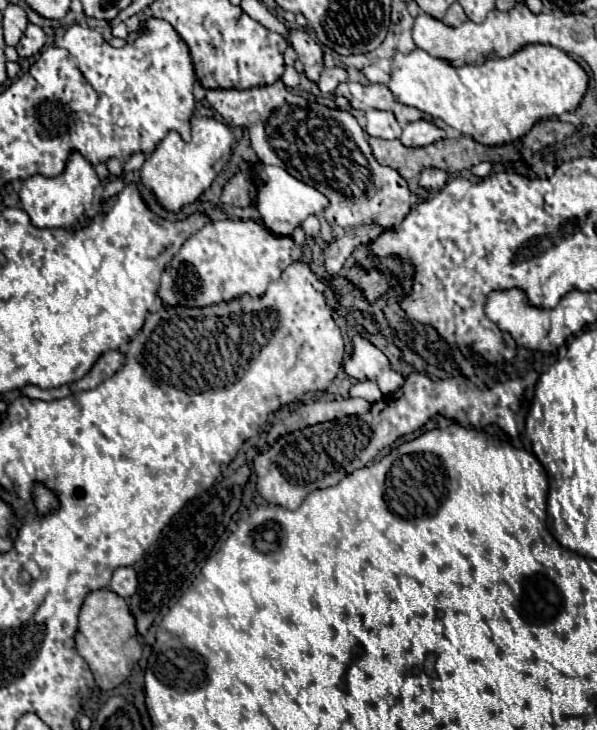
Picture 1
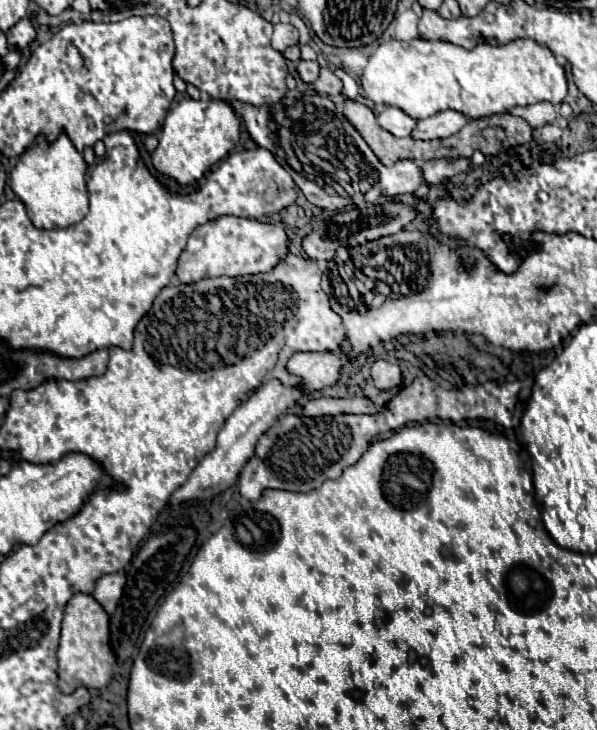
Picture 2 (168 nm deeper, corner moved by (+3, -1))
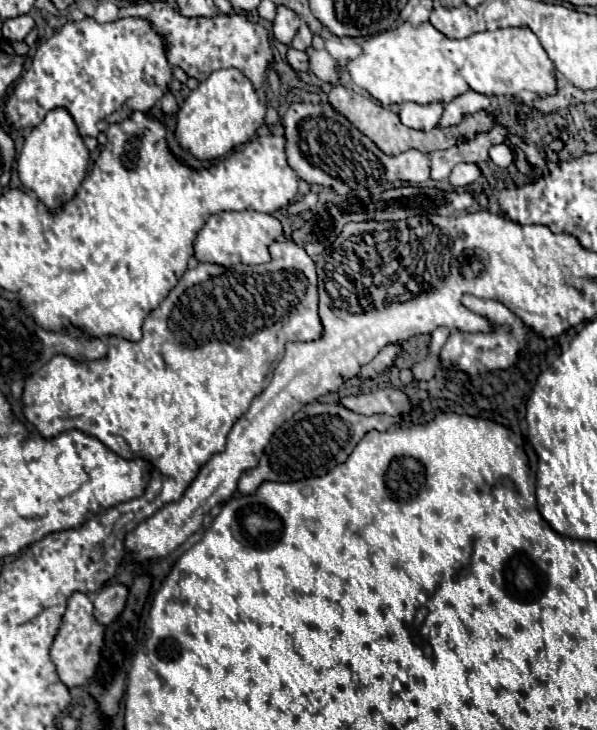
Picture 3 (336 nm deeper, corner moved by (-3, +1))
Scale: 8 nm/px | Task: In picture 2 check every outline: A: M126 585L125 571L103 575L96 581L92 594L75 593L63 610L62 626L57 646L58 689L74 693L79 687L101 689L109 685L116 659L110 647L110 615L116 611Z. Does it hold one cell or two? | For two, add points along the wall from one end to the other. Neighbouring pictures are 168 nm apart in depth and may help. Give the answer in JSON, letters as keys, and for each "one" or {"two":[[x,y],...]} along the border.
{"A":{"two":[[92,594],[94,600],[109,616]]}}

